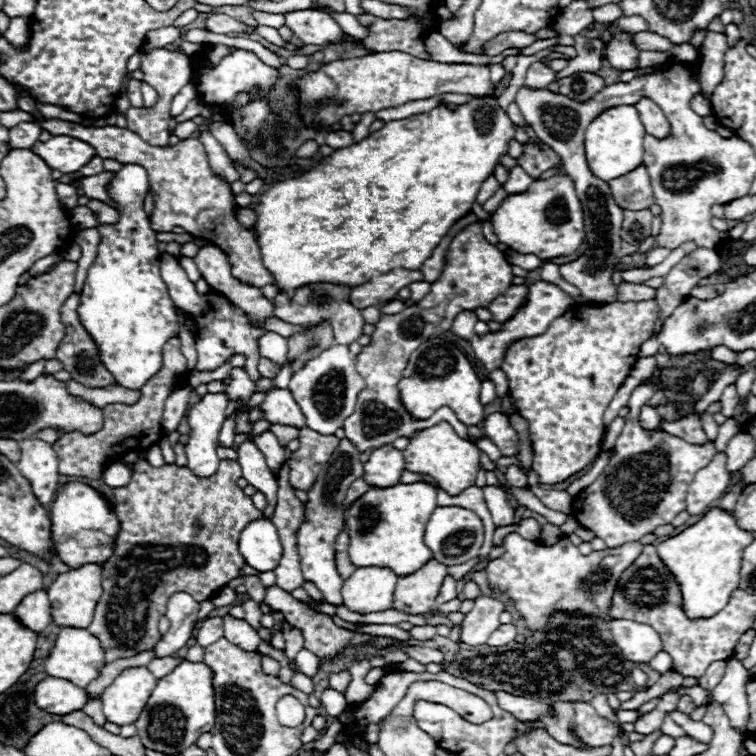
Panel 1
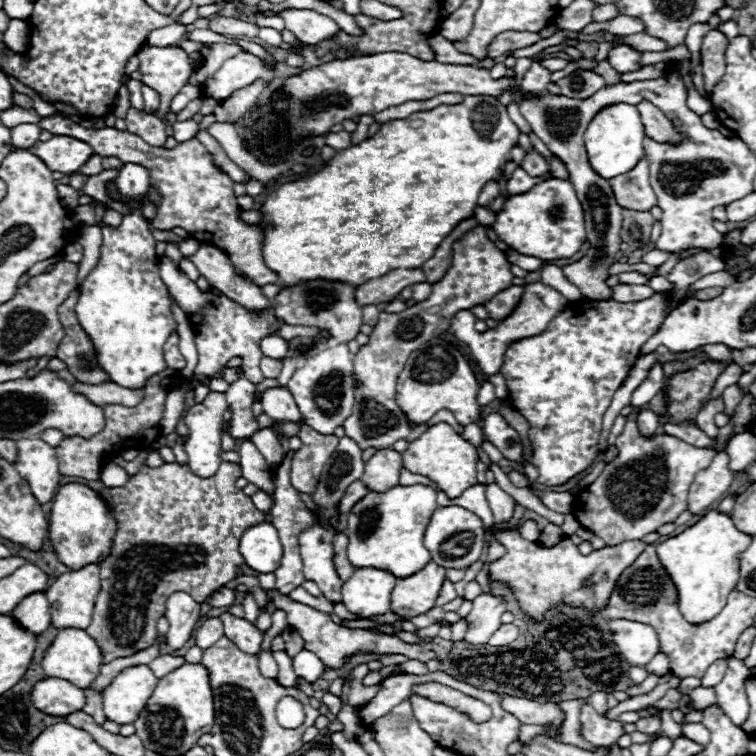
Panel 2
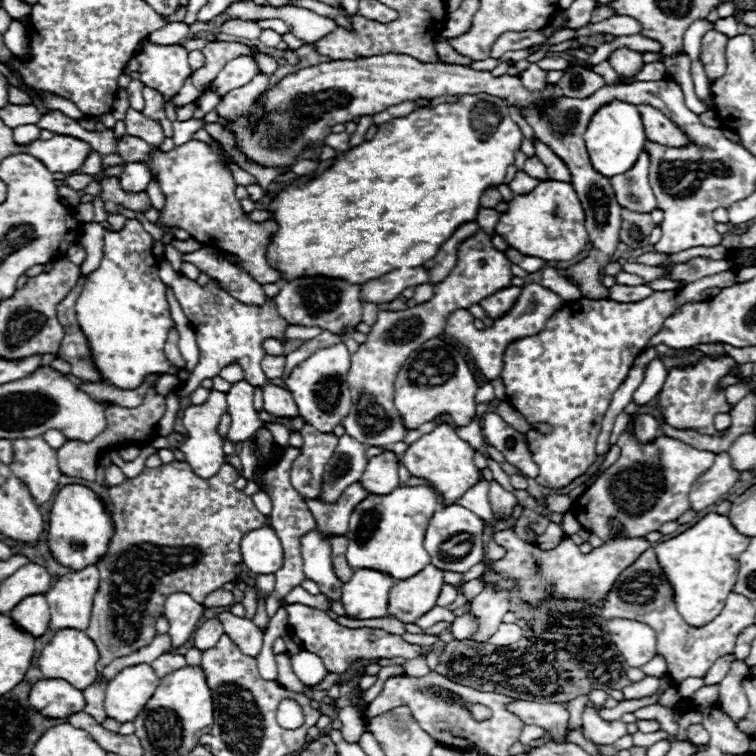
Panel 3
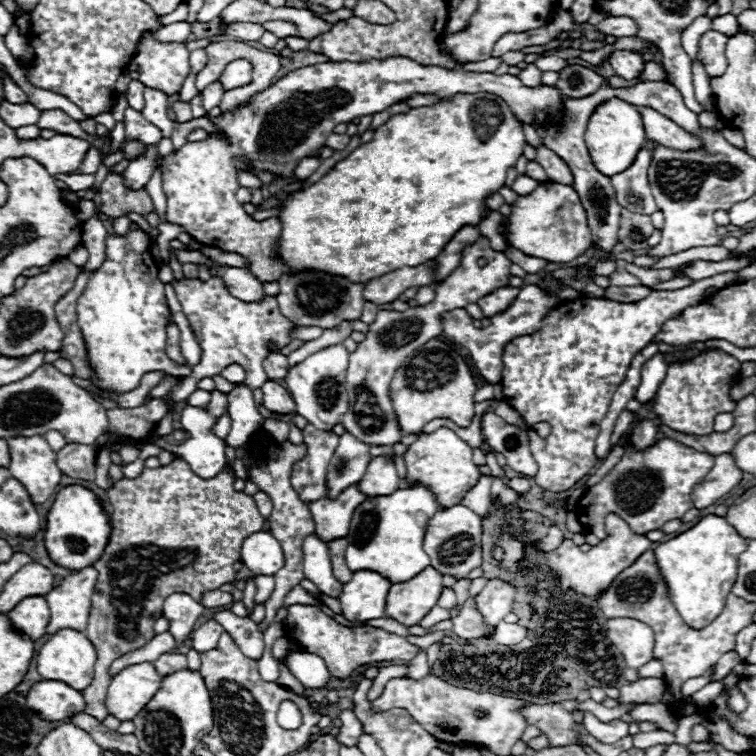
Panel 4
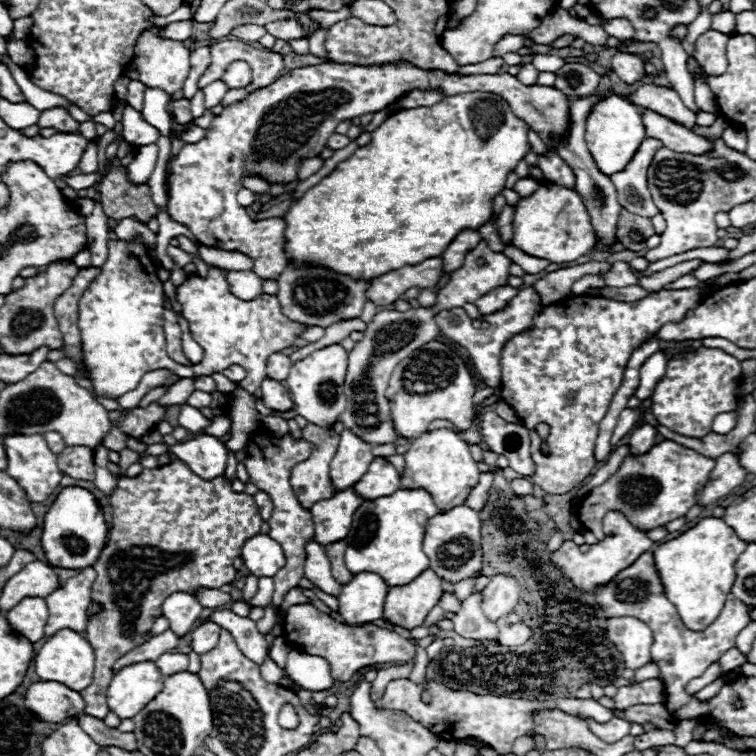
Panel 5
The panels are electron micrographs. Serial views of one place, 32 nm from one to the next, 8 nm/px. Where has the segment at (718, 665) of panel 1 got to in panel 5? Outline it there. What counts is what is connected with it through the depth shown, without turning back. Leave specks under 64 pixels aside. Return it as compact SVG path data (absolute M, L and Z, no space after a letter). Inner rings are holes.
M732 648L732 650L728 650L722 658L720 658L720 668L722 668L722 672L730 672L730 670L734 670L736 666L742 666L742 664L746 664L746 656L742 656L736 648Z

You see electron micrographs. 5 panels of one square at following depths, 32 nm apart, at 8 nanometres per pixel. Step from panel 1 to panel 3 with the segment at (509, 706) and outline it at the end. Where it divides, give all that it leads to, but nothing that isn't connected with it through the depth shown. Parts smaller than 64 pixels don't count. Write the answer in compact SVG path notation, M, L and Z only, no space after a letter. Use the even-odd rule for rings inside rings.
M514 700L510 702L510 710L522 718L526 724L536 724L542 726L554 742L564 740L566 724L568 724L568 712L564 710L562 704L538 704L538 702L528 702L528 700Z

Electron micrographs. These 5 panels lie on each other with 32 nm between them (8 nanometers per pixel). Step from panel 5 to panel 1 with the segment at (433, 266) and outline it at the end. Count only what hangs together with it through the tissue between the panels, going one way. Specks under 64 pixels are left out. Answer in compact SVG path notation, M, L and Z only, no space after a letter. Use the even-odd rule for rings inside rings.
M396 268L396 270L390 270L382 276L372 278L370 282L366 282L362 286L352 288L350 290L350 302L352 302L352 306L358 306L358 310L364 310L368 306L378 306L382 302L394 300L400 288L404 288L416 280L424 280L420 270Z

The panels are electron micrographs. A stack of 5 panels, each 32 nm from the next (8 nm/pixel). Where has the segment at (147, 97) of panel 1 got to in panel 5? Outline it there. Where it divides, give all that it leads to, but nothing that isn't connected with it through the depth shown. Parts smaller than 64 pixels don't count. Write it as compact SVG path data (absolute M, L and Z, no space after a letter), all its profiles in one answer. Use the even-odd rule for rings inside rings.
M147 87L144 92L144 108L142 108L142 116L156 126L162 136L170 136L170 115L166 110L166 105L170 100L170 95L158 88Z

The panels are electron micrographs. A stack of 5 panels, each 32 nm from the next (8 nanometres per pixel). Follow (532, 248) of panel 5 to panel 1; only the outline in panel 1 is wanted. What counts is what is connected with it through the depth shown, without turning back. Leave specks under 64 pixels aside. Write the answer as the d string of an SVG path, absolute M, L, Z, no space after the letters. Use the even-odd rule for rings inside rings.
M568 174L534 180L526 192L508 194L492 212L492 228L498 242L520 254L534 254L542 260L572 254L584 242L584 214Z

